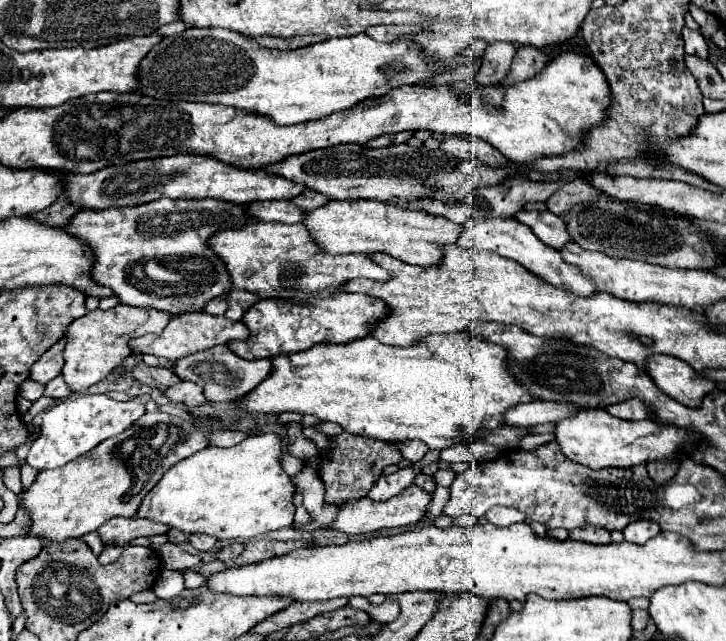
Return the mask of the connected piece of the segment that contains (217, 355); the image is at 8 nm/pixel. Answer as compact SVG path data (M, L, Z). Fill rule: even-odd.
M228 346L210 348L206 352L198 352L194 356L186 356L176 362L174 374L182 380L190 380L194 384L202 384L206 398L210 402L230 402L240 400L248 392L252 392L260 382L264 382L272 372L270 360L242 360Z

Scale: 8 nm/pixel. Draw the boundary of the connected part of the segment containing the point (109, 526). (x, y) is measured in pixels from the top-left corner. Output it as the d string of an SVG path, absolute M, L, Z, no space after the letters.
M114 518L102 524L98 534L102 536L104 544L118 544L124 546L130 540L138 536L156 536L156 534L168 534L166 524L158 524L144 518Z

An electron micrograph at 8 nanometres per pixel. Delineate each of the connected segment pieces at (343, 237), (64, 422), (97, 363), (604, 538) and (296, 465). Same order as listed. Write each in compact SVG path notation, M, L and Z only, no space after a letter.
M332 200L322 208L316 208L306 214L304 224L310 228L310 234L314 240L320 240L320 248L330 252L330 254L374 254L374 252L384 252L394 258L400 258L406 264L416 264L424 268L434 268L442 264L442 248L446 244L456 244L464 228L460 224L450 222L448 218L442 216L432 216L422 210L410 210L410 208L400 208L394 204L378 204L378 200Z
M76 394L74 398L58 402L44 412L44 432L34 440L26 462L36 470L60 468L68 464L70 460L90 452L106 438L112 438L132 426L146 412L144 402L144 396L130 402L116 402L110 400L106 394Z
M116 304L112 310L106 312L100 308L94 312L86 312L82 318L74 320L74 324L70 324L70 330L66 332L66 338L70 340L70 344L66 344L66 356L62 368L66 384L74 392L82 392L92 384L104 380L116 366L124 362L124 358L132 354L132 348L128 346L132 338L144 336L148 332L160 334L168 326L170 318L172 318L170 314L154 308L134 308L126 304Z
M586 526L586 528L572 530L570 532L570 540L582 540L582 542L590 542L590 544L608 544L610 542L610 534L604 528Z
M284 454L282 464L284 464L284 470L286 470L290 476L296 476L296 472L302 472L302 468L306 466L300 458L296 458L296 456L292 456L292 454Z

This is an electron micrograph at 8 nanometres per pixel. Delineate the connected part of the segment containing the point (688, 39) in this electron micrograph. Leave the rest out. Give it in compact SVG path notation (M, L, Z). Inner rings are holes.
M682 28L682 38L684 38L686 54L696 54L700 58L708 58L708 44L700 32L694 32L690 28Z

